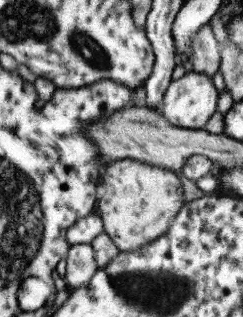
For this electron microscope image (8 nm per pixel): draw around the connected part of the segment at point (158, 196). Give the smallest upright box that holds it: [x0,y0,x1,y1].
[95,158,185,252]

